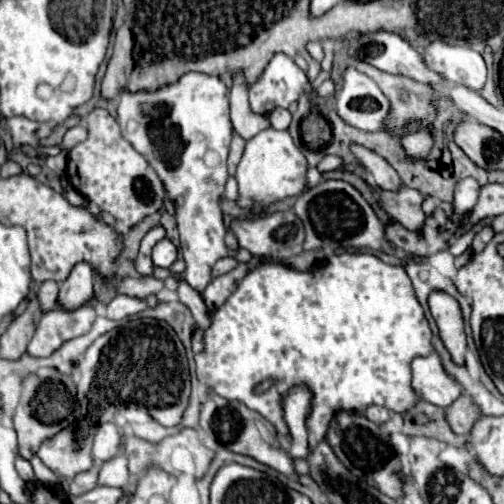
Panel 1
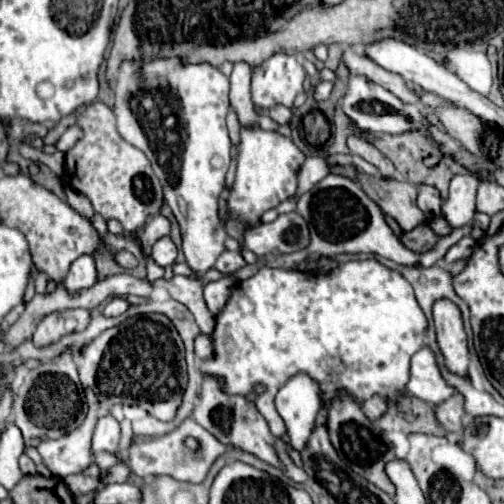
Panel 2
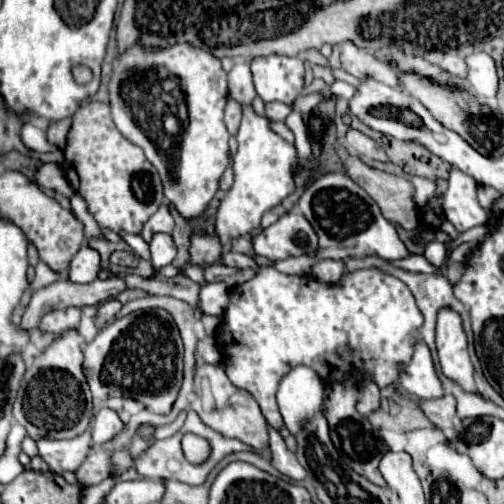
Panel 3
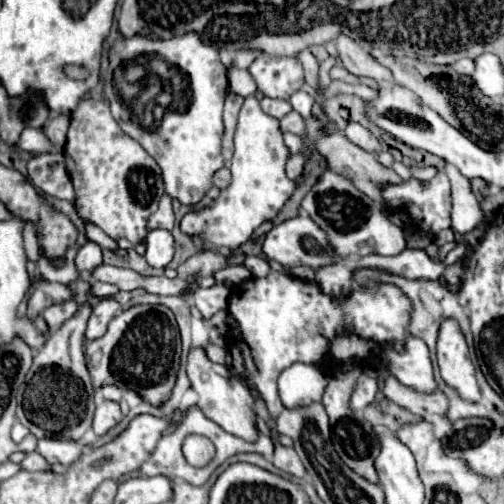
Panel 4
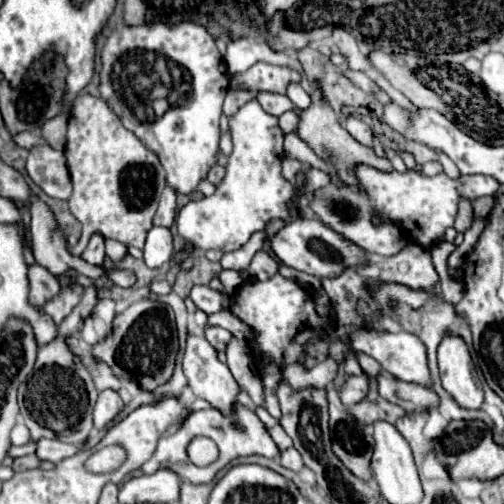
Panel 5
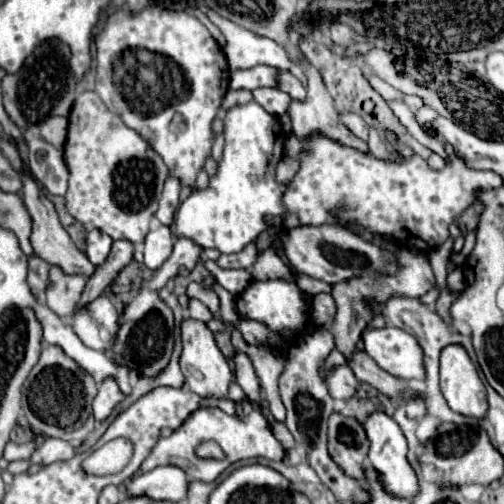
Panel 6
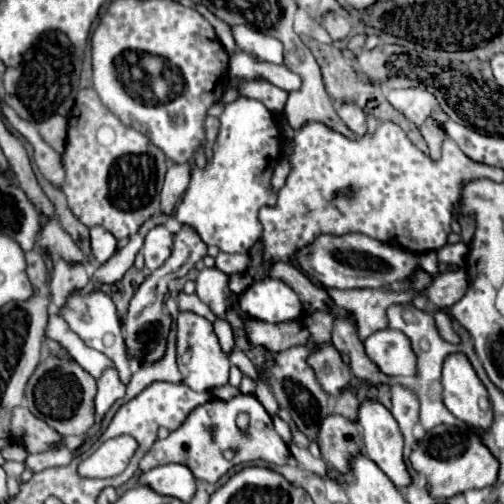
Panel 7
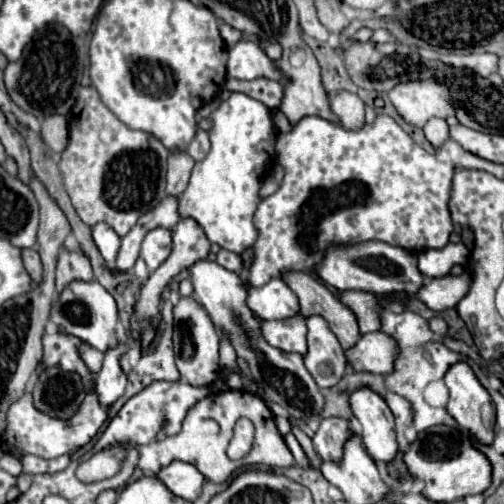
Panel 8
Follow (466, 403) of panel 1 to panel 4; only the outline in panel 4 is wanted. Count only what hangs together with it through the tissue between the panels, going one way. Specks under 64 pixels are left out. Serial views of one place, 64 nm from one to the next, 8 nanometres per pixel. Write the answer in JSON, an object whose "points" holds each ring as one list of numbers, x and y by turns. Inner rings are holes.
{"points":[[388,374,388,378,384,380,384,394,398,406,408,408,410,412,422,416,428,422,432,422,432,416,446,418,450,406,448,398,440,390,432,394,420,394,412,388,404,388,392,374]]}

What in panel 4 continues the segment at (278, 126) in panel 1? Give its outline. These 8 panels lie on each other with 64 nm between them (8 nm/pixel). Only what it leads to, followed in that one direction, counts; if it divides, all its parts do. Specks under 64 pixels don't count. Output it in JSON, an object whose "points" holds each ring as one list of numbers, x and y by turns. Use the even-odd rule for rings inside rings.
{"points":[[262,98,260,106,262,106,262,110,264,110,268,116,274,116,276,120,284,118,284,116,292,110,290,102,286,102,286,100,272,100,272,98]]}

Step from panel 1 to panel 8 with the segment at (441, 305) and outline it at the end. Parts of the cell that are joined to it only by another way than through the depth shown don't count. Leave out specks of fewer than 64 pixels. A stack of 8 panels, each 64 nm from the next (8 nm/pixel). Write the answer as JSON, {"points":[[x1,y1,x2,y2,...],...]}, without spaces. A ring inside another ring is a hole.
{"points":[[456,362,448,368,448,372,444,374,444,382,450,390,450,400,446,404,446,410,450,412,450,416,464,428,468,428,480,442,490,444,494,438,494,416,496,410,492,406,492,398,486,392,486,388,478,382,476,374,472,372,472,368,466,362]]}

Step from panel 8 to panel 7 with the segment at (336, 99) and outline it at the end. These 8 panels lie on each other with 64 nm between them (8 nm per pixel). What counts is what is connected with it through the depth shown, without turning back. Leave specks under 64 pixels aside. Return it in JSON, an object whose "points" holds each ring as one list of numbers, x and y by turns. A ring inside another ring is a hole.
{"points":[[340,104,336,108,338,116,342,118,342,122,356,134,356,136,364,136,366,134,366,116,360,108,356,108,354,104]]}

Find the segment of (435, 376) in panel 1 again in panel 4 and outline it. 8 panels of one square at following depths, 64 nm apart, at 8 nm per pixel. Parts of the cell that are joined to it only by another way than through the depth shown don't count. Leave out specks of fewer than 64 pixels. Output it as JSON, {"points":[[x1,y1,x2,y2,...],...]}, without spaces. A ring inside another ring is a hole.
{"points":[[408,336,402,354,396,354,390,346,384,348,384,354,388,360,388,370,400,384,422,394,432,394,438,390,438,384,432,374,430,352,424,340]]}

